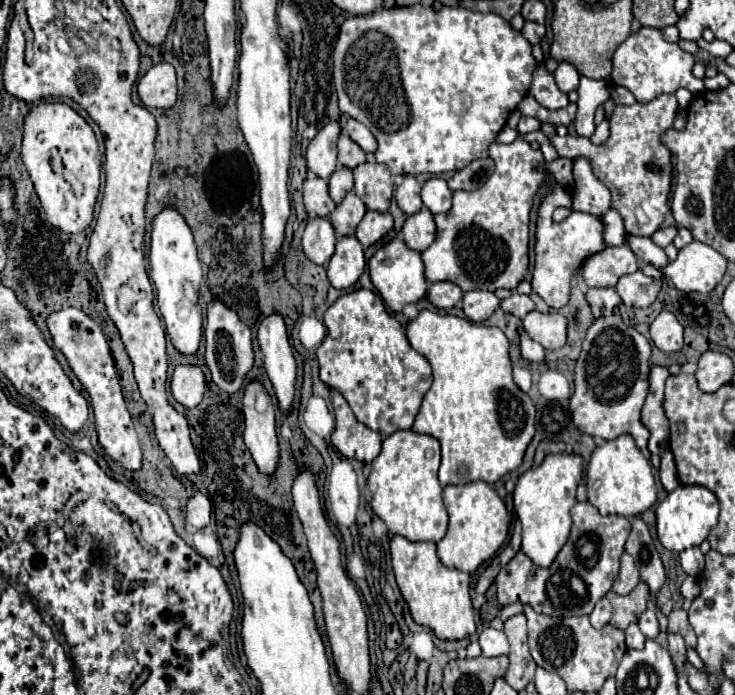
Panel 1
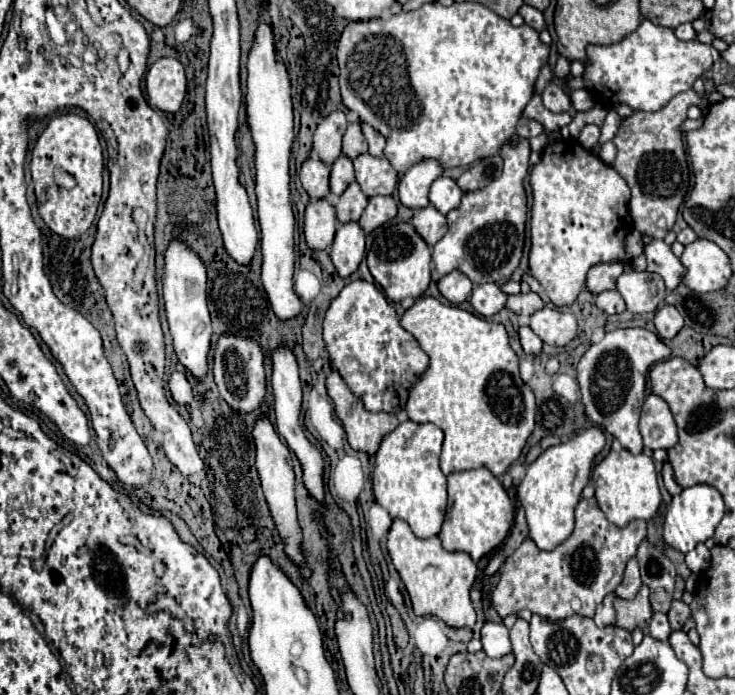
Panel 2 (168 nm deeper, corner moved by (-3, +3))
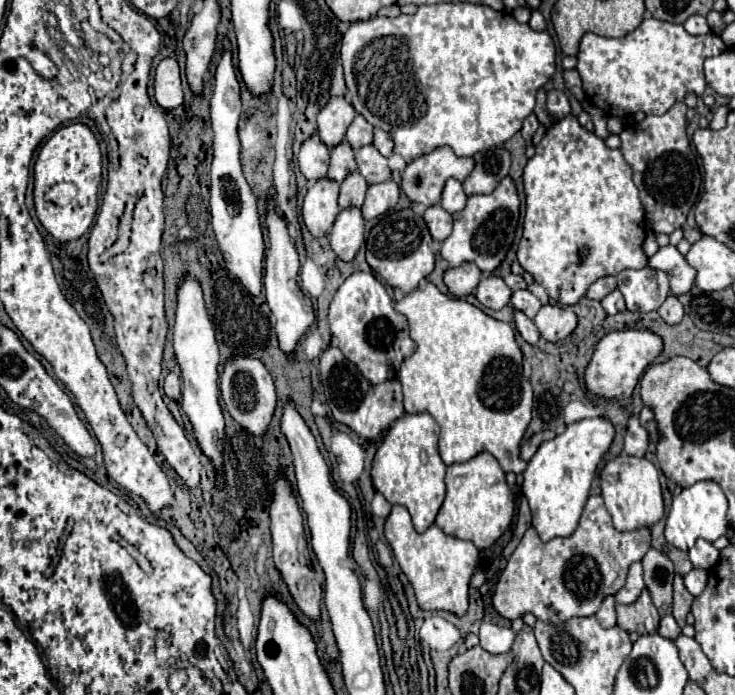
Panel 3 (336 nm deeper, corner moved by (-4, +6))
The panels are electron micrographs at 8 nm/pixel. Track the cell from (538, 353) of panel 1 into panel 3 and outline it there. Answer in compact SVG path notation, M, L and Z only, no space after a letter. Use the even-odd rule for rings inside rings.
M514 312L514 320L516 320L516 328L522 334L522 338L528 344L536 344L538 338L540 338L540 334L538 334L538 328L534 326L534 322L530 318L526 318L522 312Z

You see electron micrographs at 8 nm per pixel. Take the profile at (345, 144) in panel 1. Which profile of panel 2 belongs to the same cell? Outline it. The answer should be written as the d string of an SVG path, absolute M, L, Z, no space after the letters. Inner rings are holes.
M351 123L347 127L347 133L343 137L343 153L349 157L349 159L355 159L359 157L361 153L367 153L367 141L363 139L363 133L361 133L361 123Z

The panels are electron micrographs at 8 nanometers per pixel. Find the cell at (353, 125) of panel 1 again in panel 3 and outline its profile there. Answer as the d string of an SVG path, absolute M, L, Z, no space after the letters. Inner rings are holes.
M374 130L374 146L378 148L378 152L380 152L382 156L388 158L388 156L392 154L394 142L392 142L392 138L390 138L388 132L384 132L384 130Z

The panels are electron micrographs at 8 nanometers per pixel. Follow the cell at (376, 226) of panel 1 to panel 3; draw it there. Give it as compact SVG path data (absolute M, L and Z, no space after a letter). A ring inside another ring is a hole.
M394 180L382 182L382 184L372 184L368 186L366 192L366 202L362 206L362 216L364 220L372 220L376 216L386 214L398 204L398 186Z

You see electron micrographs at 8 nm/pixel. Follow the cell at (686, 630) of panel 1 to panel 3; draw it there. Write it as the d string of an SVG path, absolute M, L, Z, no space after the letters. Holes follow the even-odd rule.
M674 576L674 618L678 622L680 628L686 626L686 616L690 612L690 606L692 606L692 600L694 596L684 588L684 582L682 582L682 576Z

